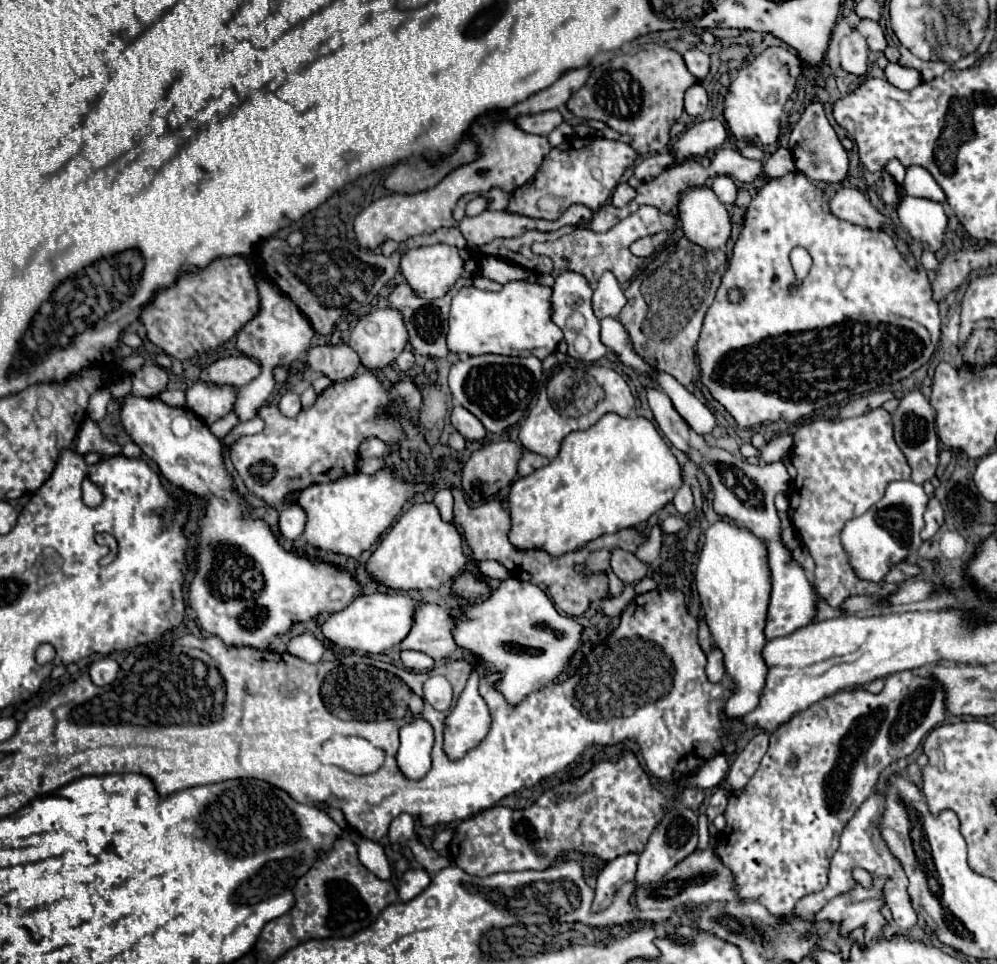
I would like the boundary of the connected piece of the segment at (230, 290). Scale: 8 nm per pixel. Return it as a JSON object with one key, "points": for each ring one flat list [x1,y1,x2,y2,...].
{"points":[[239,256,217,258,205,268,189,268,175,286,161,290,141,312,147,338,165,354,187,360,235,336,259,310,259,294,247,262]]}

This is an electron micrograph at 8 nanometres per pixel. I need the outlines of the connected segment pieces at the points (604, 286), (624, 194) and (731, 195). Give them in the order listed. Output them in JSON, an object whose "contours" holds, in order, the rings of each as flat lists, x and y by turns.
{"contours":[[[605,272,601,278,599,278,599,284,597,284,597,290,593,292,593,310,595,310,595,316,599,320,603,318,617,318,621,308,625,306,625,296,623,296,623,290,619,286,619,282,615,280,615,276,611,272]],[[619,184,619,186,615,188,615,192,613,192,611,202,613,202,613,206,623,208,623,206,627,206,633,198,635,198,635,190,633,190,629,184]],[[729,176,711,178,711,190,717,194,719,202,723,202,723,204,733,204,735,202,737,186,735,186,733,178,729,178]]]}

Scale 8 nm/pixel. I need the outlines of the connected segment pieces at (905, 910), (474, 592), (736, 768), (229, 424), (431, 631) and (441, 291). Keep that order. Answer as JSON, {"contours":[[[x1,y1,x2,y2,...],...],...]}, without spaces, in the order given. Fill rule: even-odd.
{"contours":[[[873,794,861,804,861,808,855,812,855,816,847,822,847,826,841,834,841,846,837,848,837,852,831,858,829,886,821,892,815,892,815,894,801,898,795,904,795,916,803,916,803,920,815,920,815,912,819,912,819,908,823,908,823,904,827,904,835,896,855,888,855,880,853,880,851,870,859,866,859,868,869,868,871,876,887,876,885,886,883,886,883,896,885,896,885,900,891,900,891,912,893,912,895,924,901,930,911,930,917,924,917,914,915,914,911,900,909,900,909,894,907,894,907,876,905,876,901,864,887,852,887,846,883,844,881,834,879,834,881,814,883,814,883,796,881,794]],[[467,572,455,580,453,588,455,588,455,592,457,592,459,596,463,596,463,598,477,598,479,594,485,594,485,592,487,592,485,580,477,578,477,576,473,576,473,574,467,574]],[[759,732,757,736,753,736,749,740,749,744,737,754,733,766,727,772,723,788,729,792,743,790,745,784,751,780,751,776,757,772,759,762,767,752,767,746,769,746,769,734,767,732]],[[229,412,225,418,217,420,217,426,209,426,209,430,211,430,217,438,223,438,233,426,237,426,237,422,239,422,239,418,235,416,235,412]],[[419,604,419,608,415,608,415,624,399,644,399,650,419,650,435,660,447,660,457,650,451,636,453,622,449,608]],[[435,244,435,246,407,250,403,254,403,260,401,260,399,268,401,268,401,274,405,276,407,284,415,290,417,296,423,296,423,298,441,298,451,290,451,286,459,278,473,276,479,270,477,258,475,258,473,252,469,256,467,252,463,252,455,246,449,246,449,244]]]}

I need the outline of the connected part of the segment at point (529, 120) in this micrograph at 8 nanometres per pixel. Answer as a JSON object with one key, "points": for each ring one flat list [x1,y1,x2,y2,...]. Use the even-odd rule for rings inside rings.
{"points":[[547,110,547,112,539,112,539,114,527,114,527,116,517,116,517,126,525,132,531,134,541,134,541,136,549,136,549,132,559,126,563,122,559,110]]}

